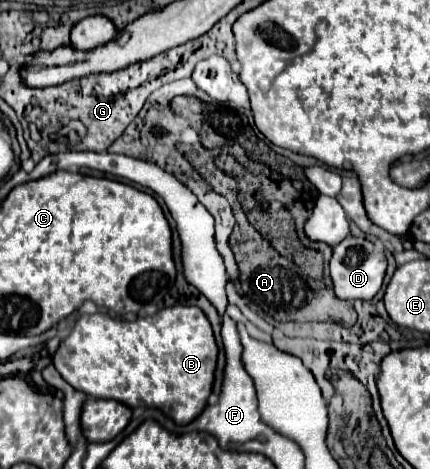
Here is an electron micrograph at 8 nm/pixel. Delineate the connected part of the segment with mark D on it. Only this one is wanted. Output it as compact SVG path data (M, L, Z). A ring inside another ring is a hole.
M348 236L340 244L334 246L330 260L330 276L332 284L336 286L336 296L344 300L372 300L374 294L380 290L384 274L386 274L386 256L384 252L378 252L372 242L364 238L352 238Z

